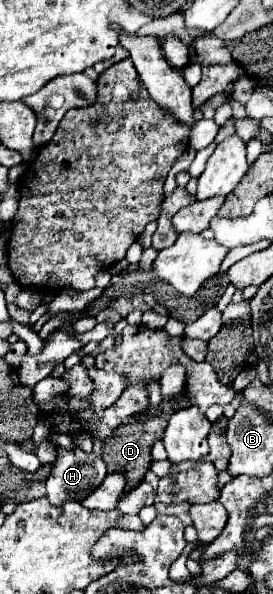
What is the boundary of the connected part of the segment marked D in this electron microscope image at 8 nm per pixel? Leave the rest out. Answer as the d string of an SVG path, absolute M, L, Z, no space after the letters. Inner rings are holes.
M185 390L177 396L177 398L163 398L161 406L155 408L155 406L149 406L145 412L139 412L131 418L127 418L123 424L119 424L113 434L109 438L103 440L103 460L107 464L107 472L119 472L125 476L125 494L133 488L137 488L143 478L145 478L145 472L149 470L153 458L151 458L151 448L157 440L163 438L163 432L165 432L165 426L167 426L167 420L173 412L181 410L189 406L189 400L187 400L187 394Z

